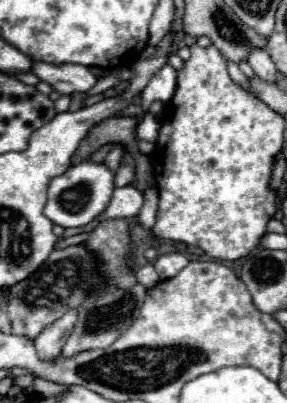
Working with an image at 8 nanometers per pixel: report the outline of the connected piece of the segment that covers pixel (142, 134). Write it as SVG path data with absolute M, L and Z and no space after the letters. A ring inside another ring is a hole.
M150 113L142 117L142 121L138 123L138 139L142 141L148 141L148 143L156 143L158 139L158 129L160 125L158 123L150 123Z

